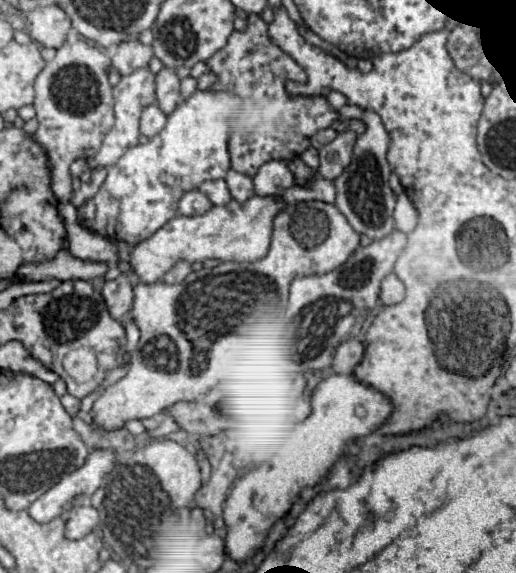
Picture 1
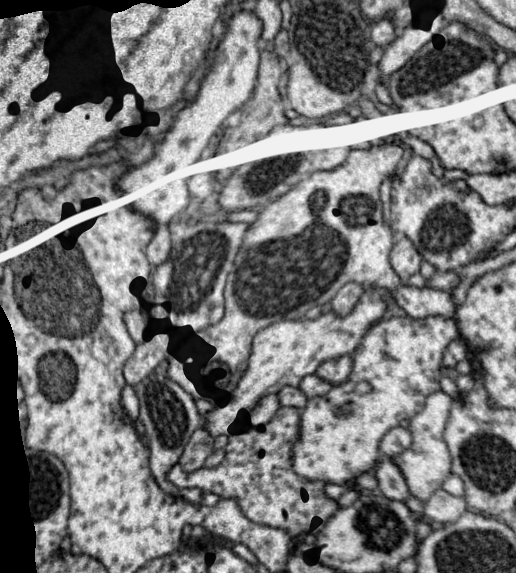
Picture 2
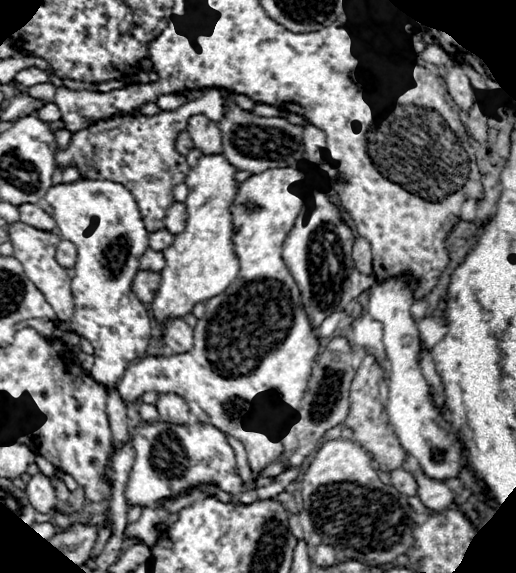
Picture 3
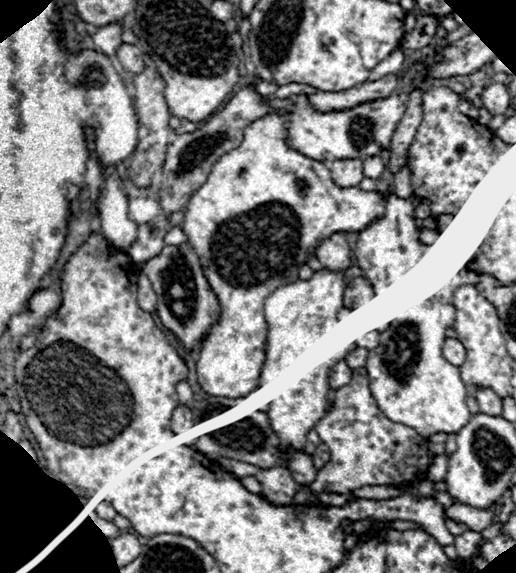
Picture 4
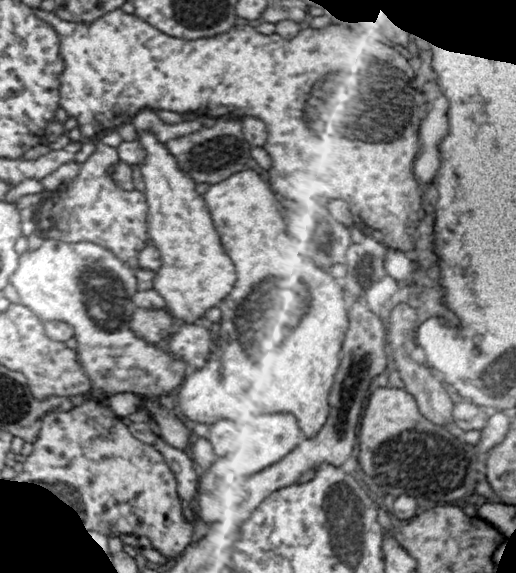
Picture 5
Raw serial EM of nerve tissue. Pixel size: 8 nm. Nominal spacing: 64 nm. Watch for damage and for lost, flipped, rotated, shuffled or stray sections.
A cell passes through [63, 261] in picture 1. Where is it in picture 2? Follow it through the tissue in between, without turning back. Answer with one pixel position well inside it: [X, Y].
[446, 280]

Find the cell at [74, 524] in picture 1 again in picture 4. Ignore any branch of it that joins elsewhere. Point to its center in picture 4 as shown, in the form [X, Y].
[221, 9]

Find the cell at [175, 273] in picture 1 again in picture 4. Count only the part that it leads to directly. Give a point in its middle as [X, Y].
[333, 253]

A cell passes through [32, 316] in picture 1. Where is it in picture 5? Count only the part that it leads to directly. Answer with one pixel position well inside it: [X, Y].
[257, 442]

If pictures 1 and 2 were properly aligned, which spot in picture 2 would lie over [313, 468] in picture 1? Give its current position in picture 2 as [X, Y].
[177, 118]

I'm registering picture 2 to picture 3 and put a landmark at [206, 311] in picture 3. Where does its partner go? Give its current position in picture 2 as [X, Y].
[306, 312]

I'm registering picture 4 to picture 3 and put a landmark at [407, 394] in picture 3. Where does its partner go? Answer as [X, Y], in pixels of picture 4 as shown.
[112, 141]

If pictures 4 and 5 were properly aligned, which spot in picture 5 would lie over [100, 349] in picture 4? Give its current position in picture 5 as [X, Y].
[362, 148]

